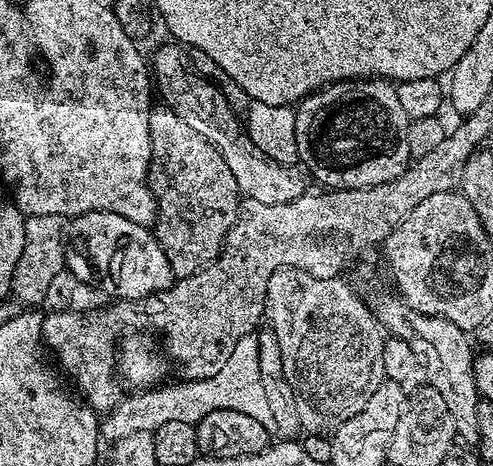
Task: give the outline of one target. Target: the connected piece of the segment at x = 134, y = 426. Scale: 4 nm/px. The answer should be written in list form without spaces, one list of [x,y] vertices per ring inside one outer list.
[[[252,334],[241,338],[233,349],[229,362],[221,369],[221,374],[213,374],[213,378],[204,380],[180,379],[179,384],[164,383],[152,390],[143,390],[120,399],[119,405],[112,412],[106,413],[101,420],[101,436],[104,441],[114,442],[121,438],[129,438],[129,434],[150,432],[154,434],[165,422],[189,422],[197,425],[205,414],[213,414],[213,410],[241,410],[241,414],[249,414],[261,422],[268,430],[274,429],[273,413],[269,411],[269,402],[265,398],[265,390],[261,386],[261,366],[259,365],[259,337]]]

